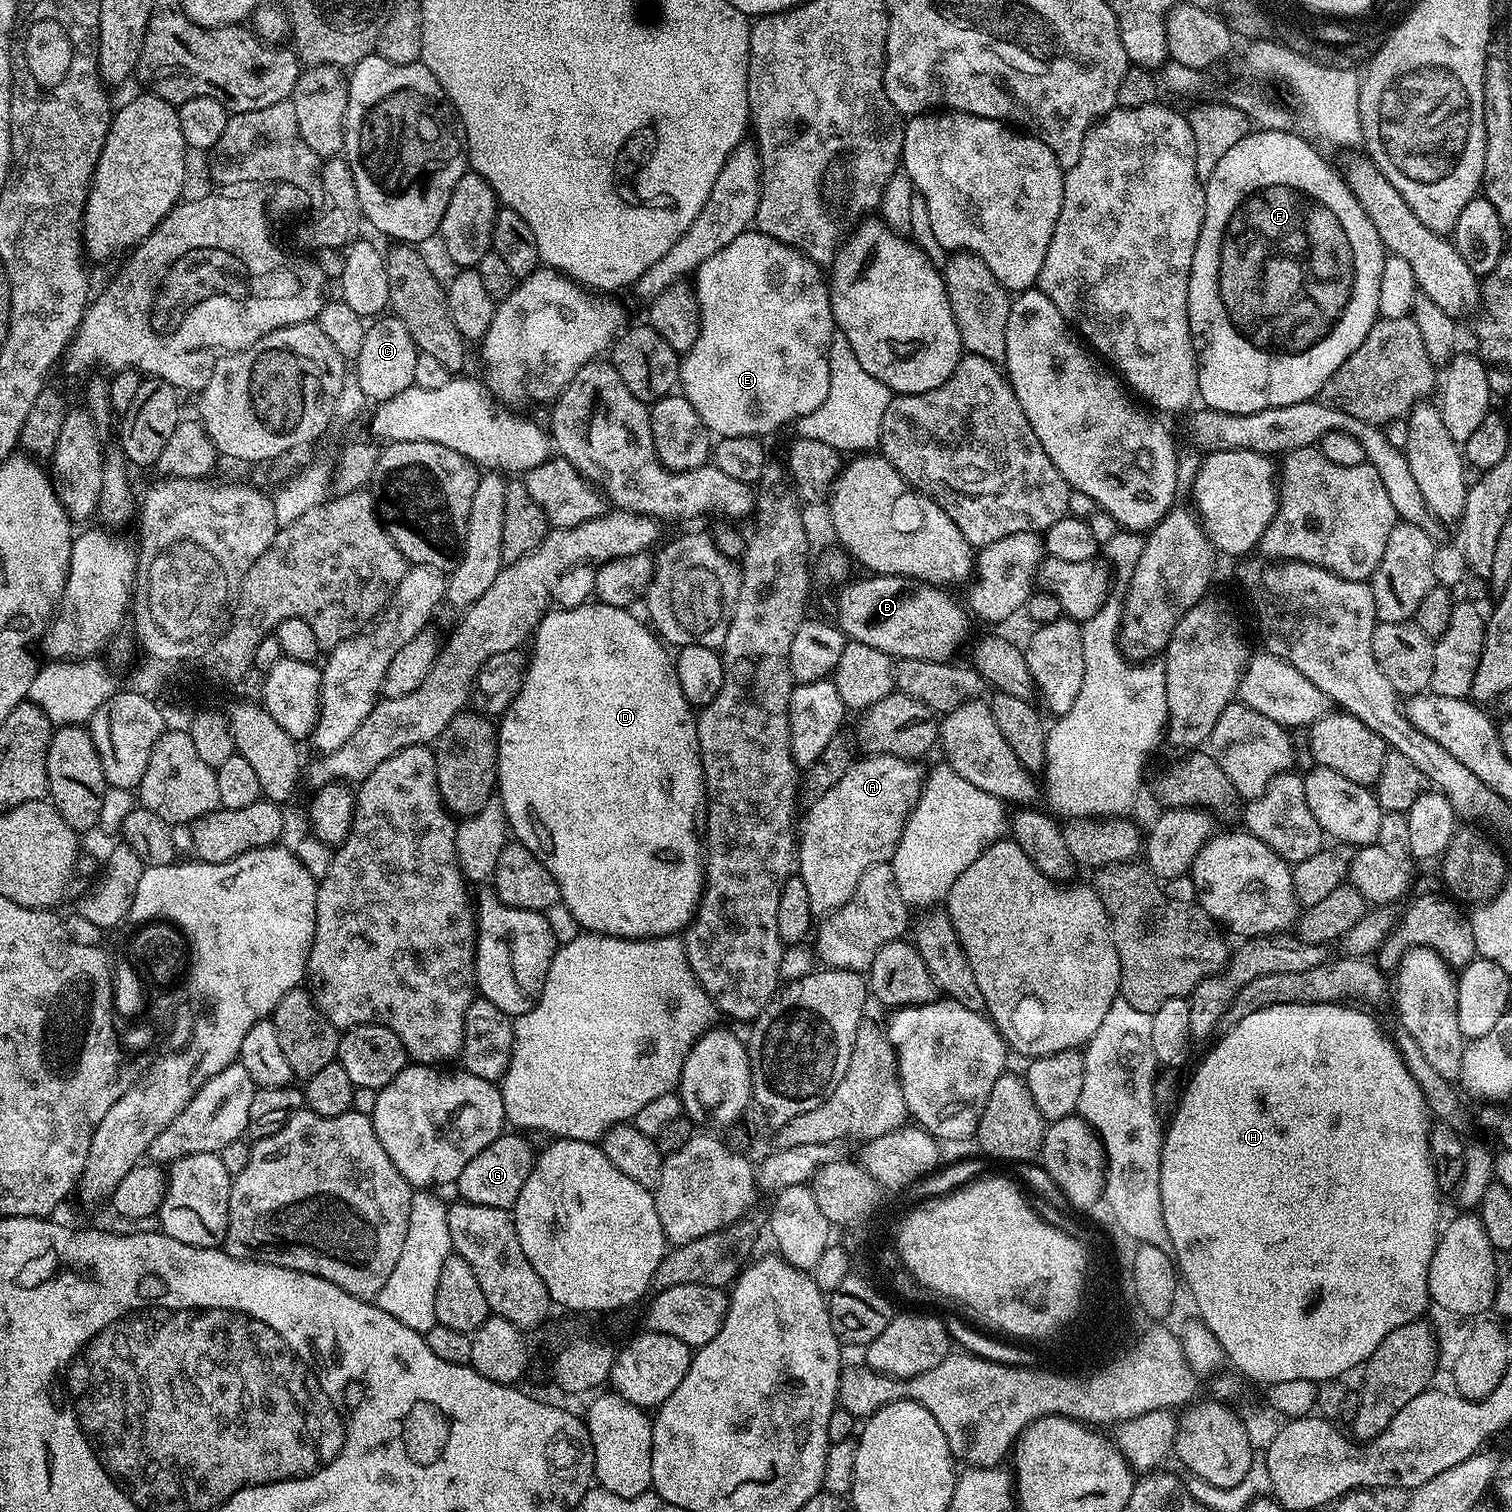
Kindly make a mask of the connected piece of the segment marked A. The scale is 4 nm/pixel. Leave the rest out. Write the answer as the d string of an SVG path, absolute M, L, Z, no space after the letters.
M868 754L863 758L865 760L857 759L852 763L850 770L846 770L846 774L840 781L834 782L830 790L819 793L813 799L816 801L809 806L805 816L803 813L802 823L798 828L798 875L802 882L806 882L810 910L816 918L827 918L843 904L847 904L854 890L858 890L862 874L866 874L870 866L891 861L908 816L920 796L922 771L920 772L919 763L879 754Z

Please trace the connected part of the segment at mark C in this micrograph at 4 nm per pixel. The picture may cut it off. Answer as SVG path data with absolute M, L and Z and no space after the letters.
M384 314L373 319L366 327L366 338L362 338L362 350L354 361L354 375L358 378L358 386L362 386L362 394L369 401L379 402L394 398L394 394L402 394L402 390L414 385L414 362L417 354L414 338L410 338L410 330L394 314Z

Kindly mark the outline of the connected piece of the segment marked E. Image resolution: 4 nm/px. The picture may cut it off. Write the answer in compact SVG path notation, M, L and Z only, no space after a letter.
M749 230L734 238L730 245L711 255L696 269L694 273L694 293L699 304L701 314L701 328L693 348L683 355L680 364L680 390L698 411L703 424L717 437L763 437L776 431L778 428L793 423L806 414L813 413L825 401L829 393L829 362L828 348L832 337L836 334L835 320L833 318L831 289L827 279L822 276L823 269L813 263L808 256L802 255L796 248L788 247L769 235L758 230Z

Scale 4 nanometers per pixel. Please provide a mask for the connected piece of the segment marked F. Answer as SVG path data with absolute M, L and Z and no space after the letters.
M1256 130L1249 132L1219 159L1218 166L1204 184L1204 193L1206 214L1202 222L1202 234L1198 234L1198 246L1194 250L1188 283L1188 329L1192 335L1192 345L1196 348L1199 399L1204 399L1203 403L1215 412L1250 414L1319 397L1334 370L1338 370L1338 366L1354 350L1358 350L1358 346L1362 346L1366 334L1370 334L1380 316L1378 286L1386 249L1378 238L1378 230L1374 230L1374 222L1370 222L1362 210L1347 179L1343 175L1338 176L1330 168L1324 168L1323 162L1316 160L1315 154L1308 152L1306 145L1300 144L1292 130L1280 130L1275 134L1261 134Z

